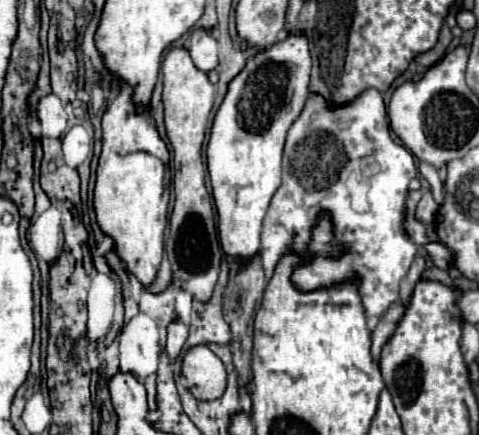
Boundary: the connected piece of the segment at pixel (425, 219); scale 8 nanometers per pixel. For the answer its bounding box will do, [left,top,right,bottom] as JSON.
[416,191,438,225]

